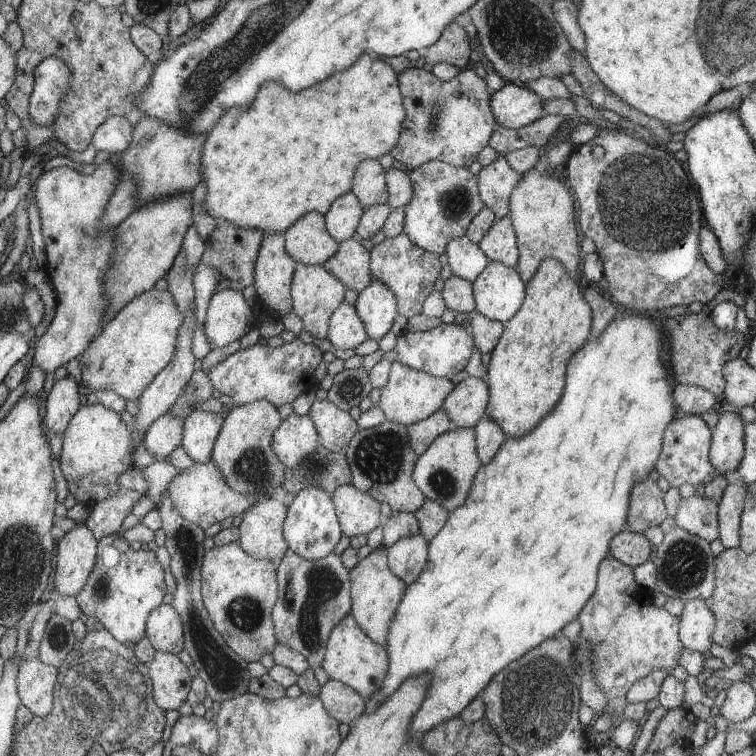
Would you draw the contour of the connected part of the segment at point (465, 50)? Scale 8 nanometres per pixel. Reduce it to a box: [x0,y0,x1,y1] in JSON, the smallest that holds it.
[423,22,470,69]

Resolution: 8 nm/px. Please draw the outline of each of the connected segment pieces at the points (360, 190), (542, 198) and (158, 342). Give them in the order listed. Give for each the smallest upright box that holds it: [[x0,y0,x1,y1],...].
[[352,160,388,206],[509,168,580,285],[78,287,184,402]]

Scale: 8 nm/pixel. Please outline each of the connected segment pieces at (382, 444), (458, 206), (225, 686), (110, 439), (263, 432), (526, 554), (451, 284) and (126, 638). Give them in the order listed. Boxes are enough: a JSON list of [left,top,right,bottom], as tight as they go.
[[344,420,427,513],[403,160,485,256],[157,490,250,702],[60,404,132,506],[211,400,284,499],[377,312,676,738],[439,275,476,316],[75,534,166,645]]

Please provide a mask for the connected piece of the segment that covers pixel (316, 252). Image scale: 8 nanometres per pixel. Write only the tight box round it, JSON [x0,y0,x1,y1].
[284,212,339,265]

